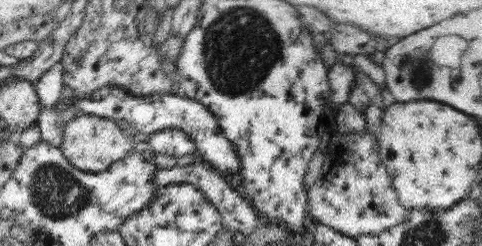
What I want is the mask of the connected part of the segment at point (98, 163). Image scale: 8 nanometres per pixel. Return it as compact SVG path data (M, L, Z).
M80 113L76 119L68 121L62 134L61 151L66 160L74 167L90 173L103 172L114 163L135 152L135 143L131 131L122 131L114 119L98 118Z

